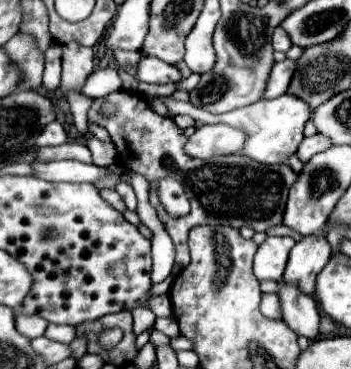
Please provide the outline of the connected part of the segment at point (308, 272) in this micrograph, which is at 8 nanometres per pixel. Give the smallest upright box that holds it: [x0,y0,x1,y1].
[283,235,331,295]

